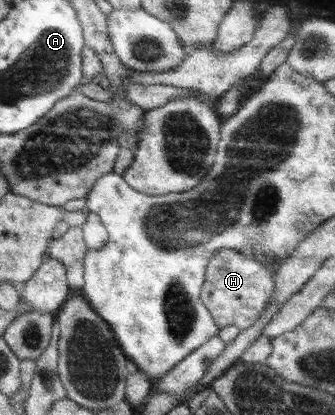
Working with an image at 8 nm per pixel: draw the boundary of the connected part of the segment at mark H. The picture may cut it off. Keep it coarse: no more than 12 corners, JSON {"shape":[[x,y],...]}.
{"shape":[[219,249],[200,300],[220,328],[254,325],[274,275],[248,253]]}

